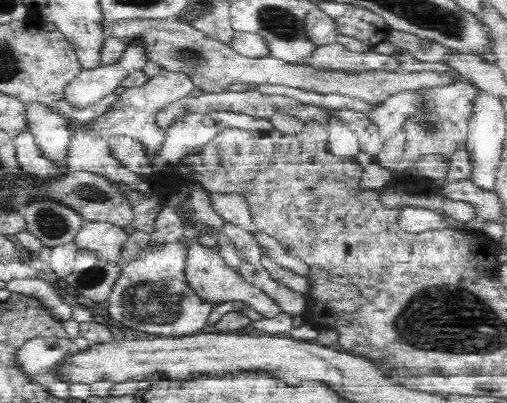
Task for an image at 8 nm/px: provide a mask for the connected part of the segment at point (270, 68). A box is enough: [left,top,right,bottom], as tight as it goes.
[105,18,461,106]

